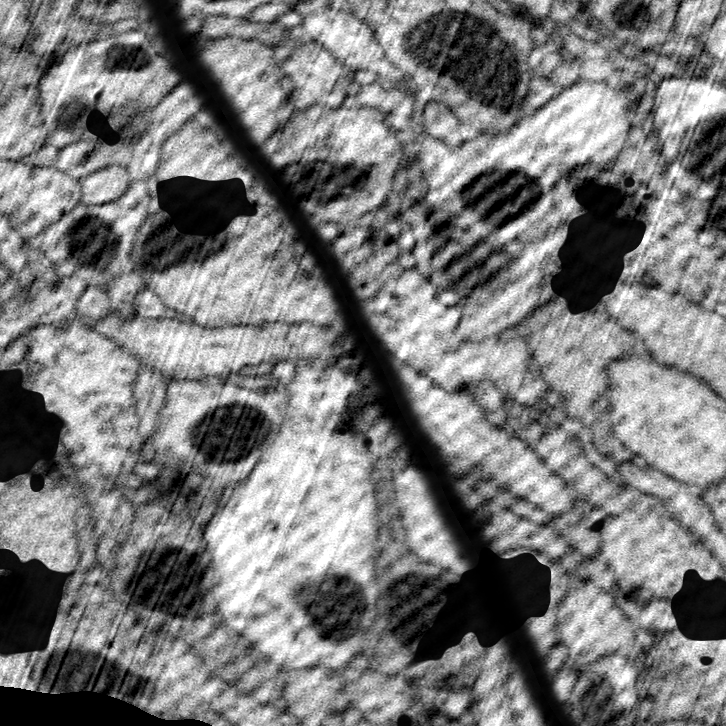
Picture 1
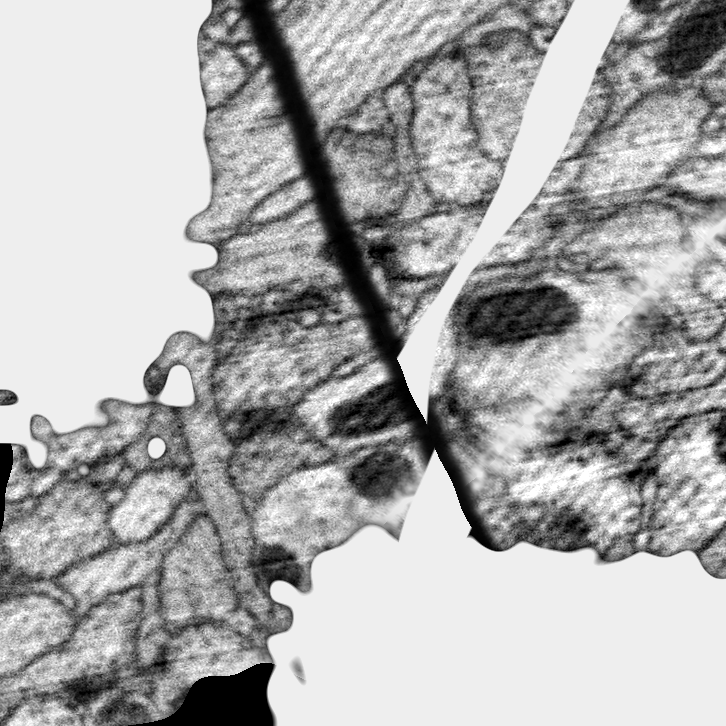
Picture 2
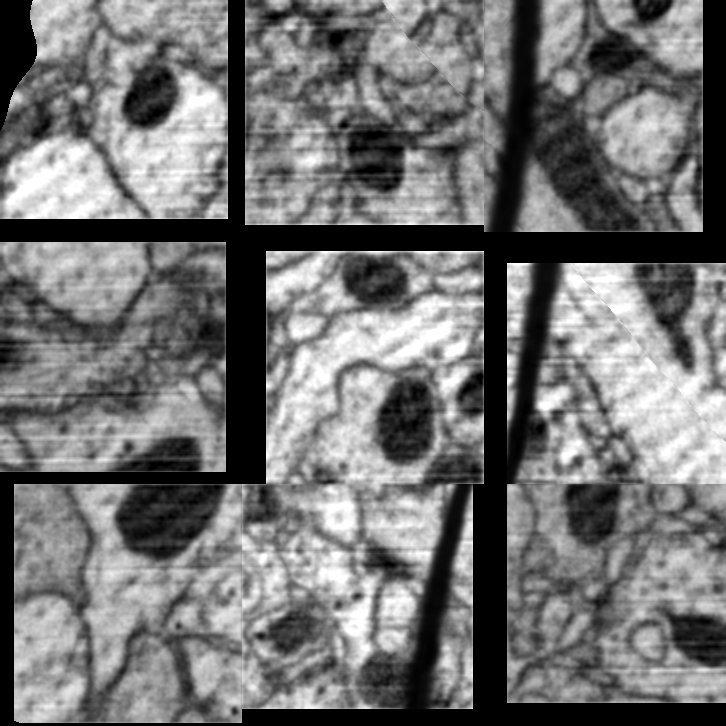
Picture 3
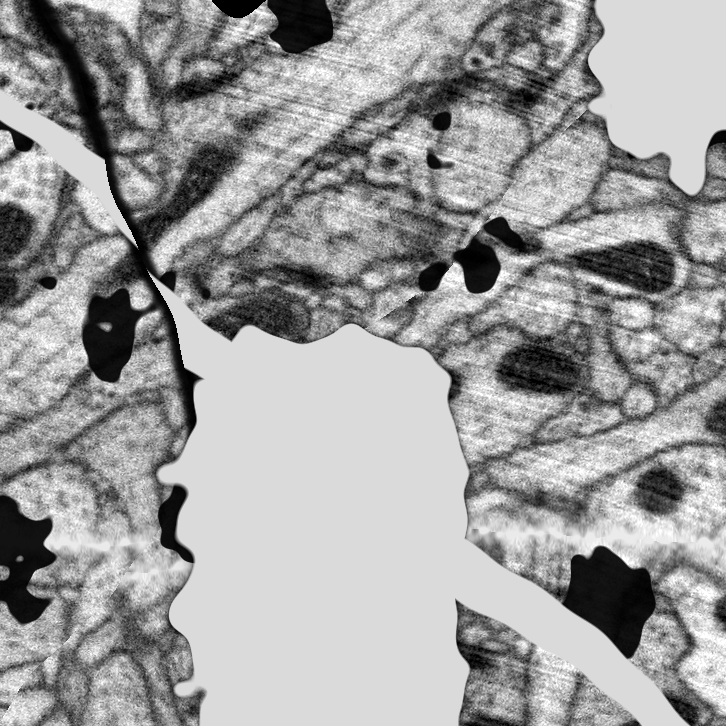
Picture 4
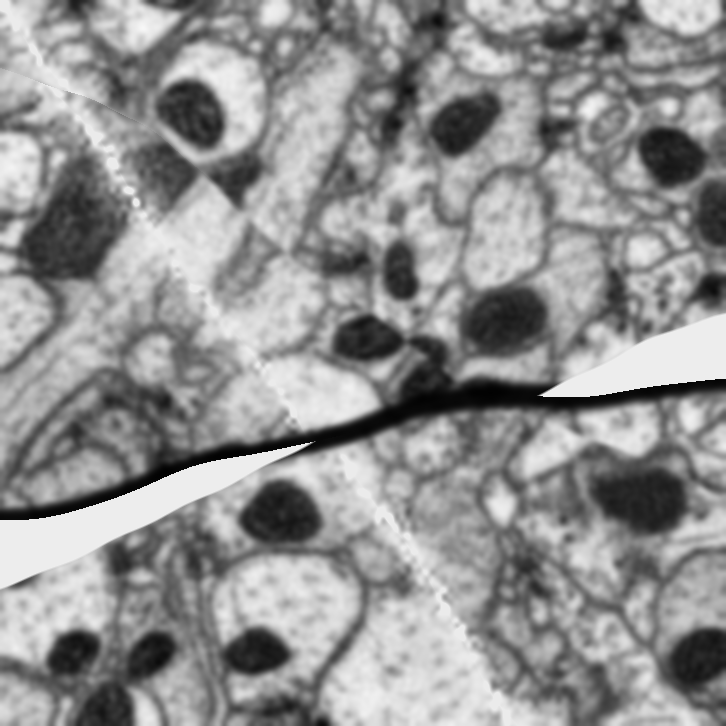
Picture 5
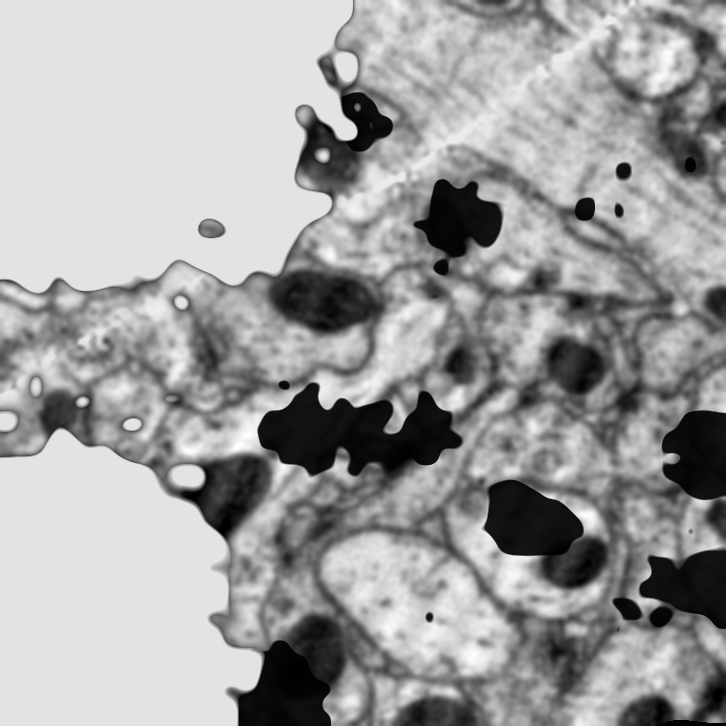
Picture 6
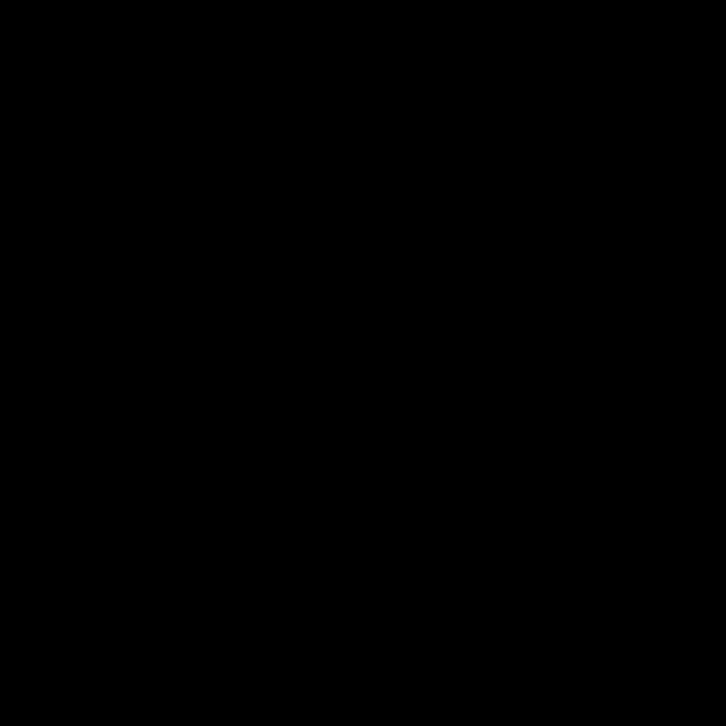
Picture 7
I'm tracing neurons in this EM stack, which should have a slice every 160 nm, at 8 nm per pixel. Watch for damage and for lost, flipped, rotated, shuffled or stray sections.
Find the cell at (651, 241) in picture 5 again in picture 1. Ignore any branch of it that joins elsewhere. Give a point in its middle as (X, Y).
(109, 184)

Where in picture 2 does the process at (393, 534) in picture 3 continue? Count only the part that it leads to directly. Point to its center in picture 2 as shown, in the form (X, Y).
(643, 239)

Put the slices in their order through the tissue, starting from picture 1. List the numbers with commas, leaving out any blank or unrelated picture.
1, 4, 2, 6, 3, 5

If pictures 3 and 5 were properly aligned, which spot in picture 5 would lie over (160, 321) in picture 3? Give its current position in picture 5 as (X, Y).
(469, 579)

